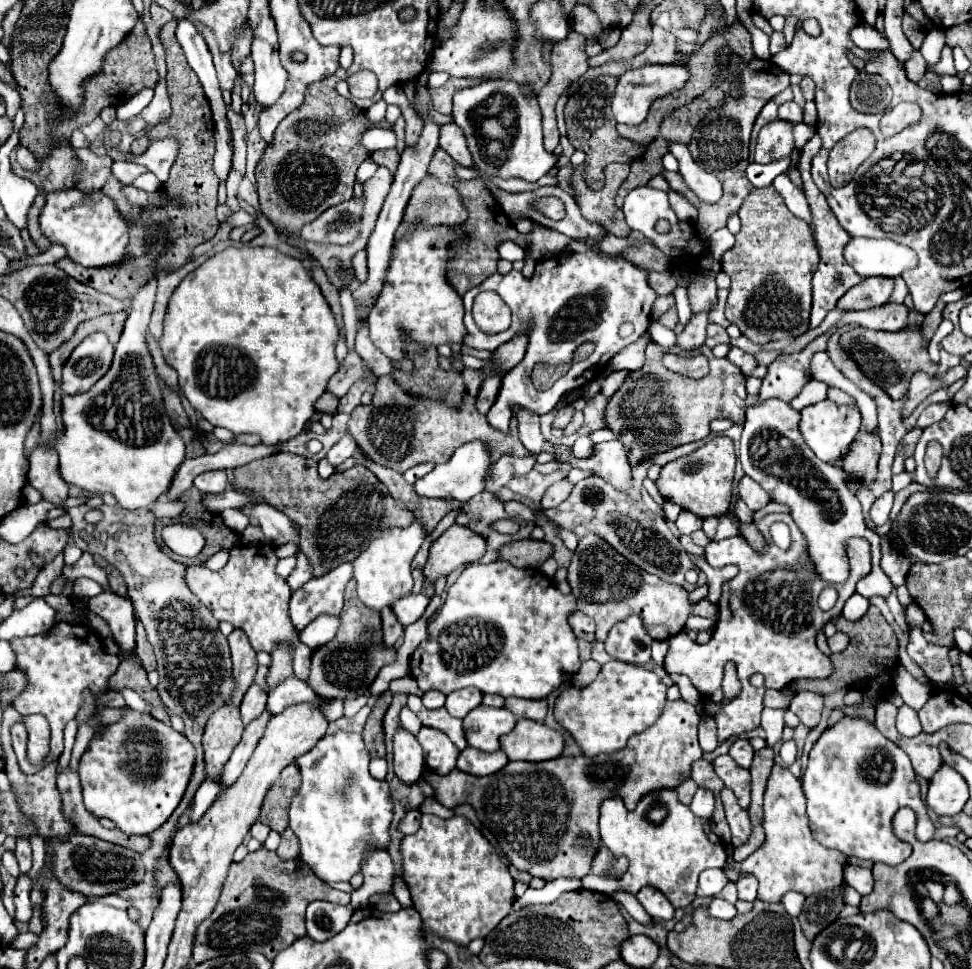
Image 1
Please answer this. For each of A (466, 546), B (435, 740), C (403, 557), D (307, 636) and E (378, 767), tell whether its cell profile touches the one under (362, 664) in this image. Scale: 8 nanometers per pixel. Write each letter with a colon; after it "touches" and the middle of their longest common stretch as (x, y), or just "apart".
A: apart
B: apart
C: touches (360, 599)
D: touches (332, 637)
E: apart

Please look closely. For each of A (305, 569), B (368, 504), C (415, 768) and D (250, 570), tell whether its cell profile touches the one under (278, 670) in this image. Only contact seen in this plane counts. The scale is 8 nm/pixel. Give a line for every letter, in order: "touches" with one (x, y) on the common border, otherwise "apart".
A: apart
B: apart
C: apart
D: touches (290, 650)

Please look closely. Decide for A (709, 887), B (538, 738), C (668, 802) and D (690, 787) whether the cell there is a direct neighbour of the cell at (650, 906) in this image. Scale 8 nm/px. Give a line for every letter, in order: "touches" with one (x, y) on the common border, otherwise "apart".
A: apart
B: apart
C: touches (659, 891)
D: apart

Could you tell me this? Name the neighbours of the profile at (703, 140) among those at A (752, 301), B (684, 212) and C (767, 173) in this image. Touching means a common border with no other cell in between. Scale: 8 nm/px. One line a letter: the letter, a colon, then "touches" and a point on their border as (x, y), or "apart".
A: touches (743, 200)
B: touches (689, 201)
C: touches (747, 176)

